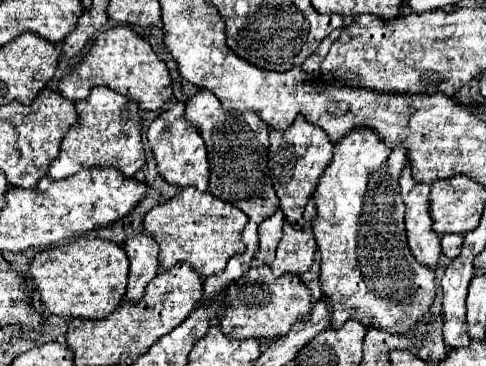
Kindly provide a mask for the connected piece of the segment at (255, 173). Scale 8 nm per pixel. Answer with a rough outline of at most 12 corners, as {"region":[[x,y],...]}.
{"region":[[202,89],[184,115],[202,135],[208,191],[248,215],[246,253],[206,277],[200,305],[242,277],[258,225],[280,209],[268,125]]}

